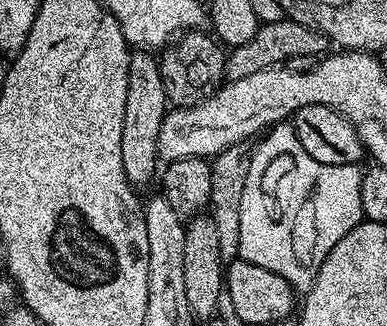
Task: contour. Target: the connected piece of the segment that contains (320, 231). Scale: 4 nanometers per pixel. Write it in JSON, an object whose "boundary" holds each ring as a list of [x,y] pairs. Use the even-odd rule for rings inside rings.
{"boundary":[[[290,123],[273,126],[256,144],[258,145],[255,151],[253,149],[249,156],[244,195],[240,195],[240,243],[237,256],[280,275],[290,284],[295,294],[305,295],[310,292],[318,269],[332,251],[330,241],[334,241],[334,237],[344,239],[344,235],[358,225],[346,219],[350,217],[346,209],[338,213],[338,209],[334,209],[334,201],[354,201],[354,205],[350,205],[350,209],[354,209],[354,217],[363,217],[358,209],[361,205],[360,183],[363,170],[357,164],[325,165],[312,159],[312,155],[308,155],[308,151],[300,147],[300,139],[295,135],[293,124]]]}

